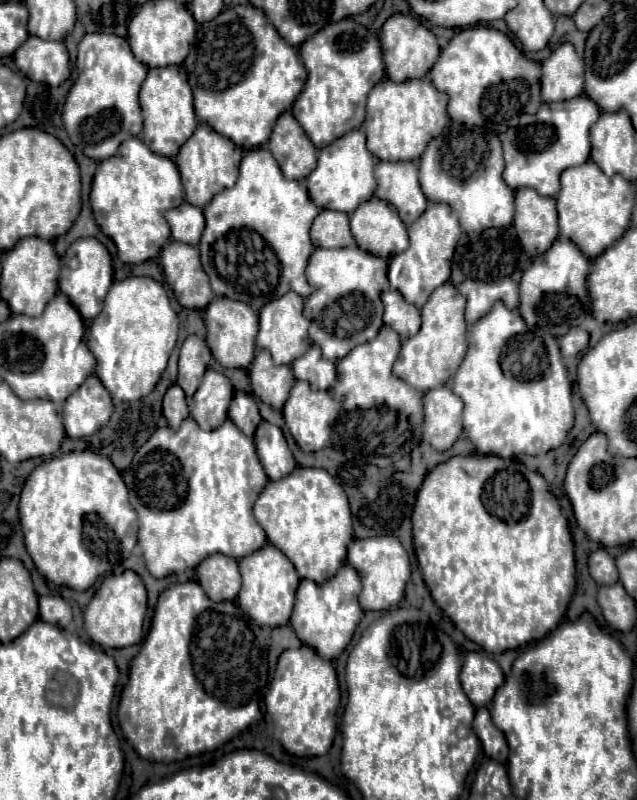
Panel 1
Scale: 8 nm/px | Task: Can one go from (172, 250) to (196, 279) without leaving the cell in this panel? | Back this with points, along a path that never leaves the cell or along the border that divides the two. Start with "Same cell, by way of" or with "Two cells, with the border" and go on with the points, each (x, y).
Same cell, by way of (183, 262)

